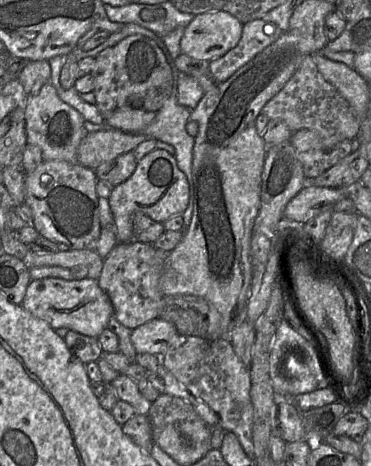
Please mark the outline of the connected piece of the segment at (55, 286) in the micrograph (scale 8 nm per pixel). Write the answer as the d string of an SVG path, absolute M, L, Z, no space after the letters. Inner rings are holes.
M86 277L81 280L42 278L31 280L21 306L35 317L46 321L53 329L67 328L82 335L97 338L107 329L114 307L98 280Z

